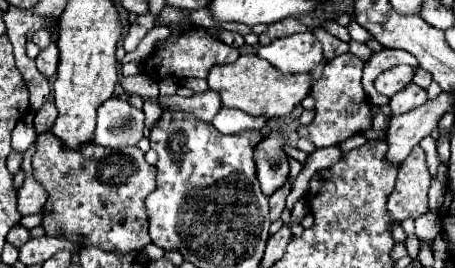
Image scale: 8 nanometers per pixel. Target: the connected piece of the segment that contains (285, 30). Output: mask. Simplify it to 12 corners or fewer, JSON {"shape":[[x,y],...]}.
{"shape":[[285,18],[271,24],[259,44],[269,44],[275,38],[305,32],[297,18]]}

